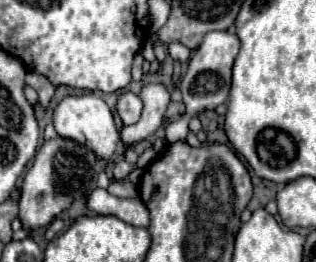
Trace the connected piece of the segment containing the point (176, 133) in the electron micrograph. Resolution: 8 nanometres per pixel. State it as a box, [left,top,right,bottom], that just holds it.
[166,117,190,145]

